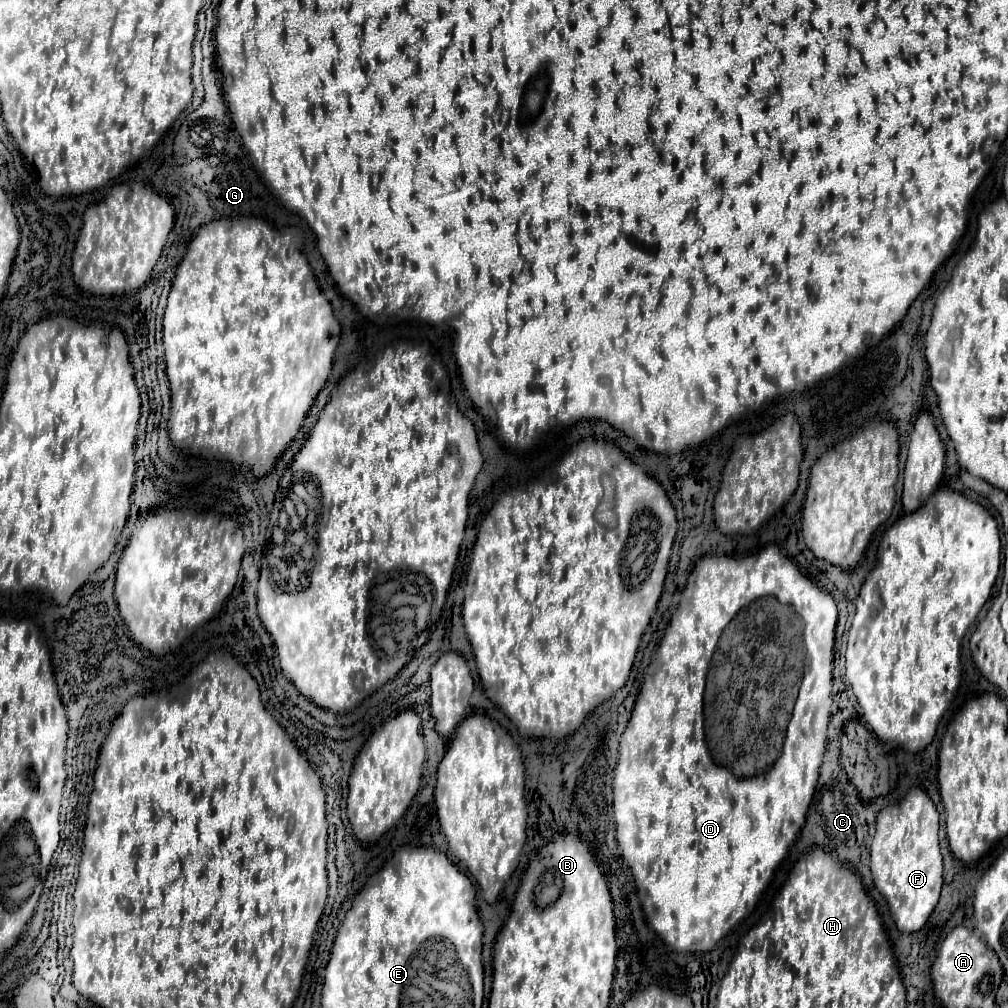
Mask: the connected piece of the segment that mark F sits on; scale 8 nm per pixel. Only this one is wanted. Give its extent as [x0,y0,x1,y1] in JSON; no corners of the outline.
[871,789,943,933]

